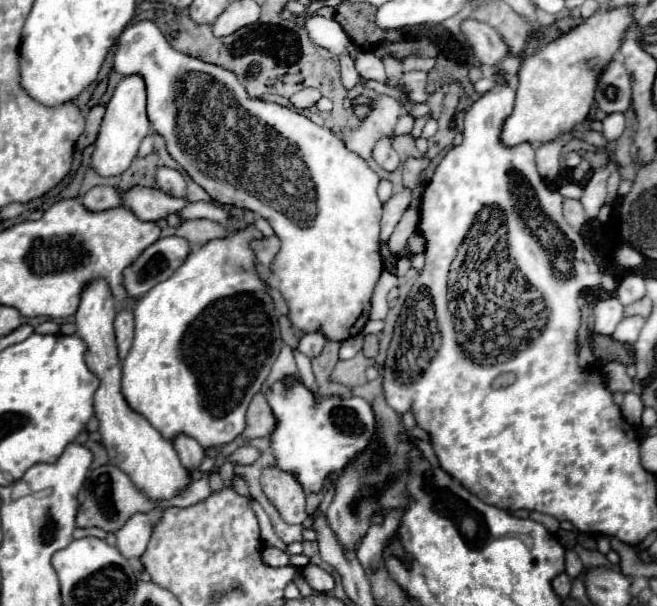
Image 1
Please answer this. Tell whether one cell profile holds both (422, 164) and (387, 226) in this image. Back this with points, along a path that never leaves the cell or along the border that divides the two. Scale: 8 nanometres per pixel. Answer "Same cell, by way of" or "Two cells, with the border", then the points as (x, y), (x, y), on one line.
Two cells, with the border (400, 186), (402, 188), (408, 189), (408, 192), (411, 192), (412, 199), (408, 209)

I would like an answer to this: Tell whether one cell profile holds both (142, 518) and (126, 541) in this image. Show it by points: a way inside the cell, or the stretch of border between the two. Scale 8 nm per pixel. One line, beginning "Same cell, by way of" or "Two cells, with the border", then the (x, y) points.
Same cell, by way of (136, 529)

